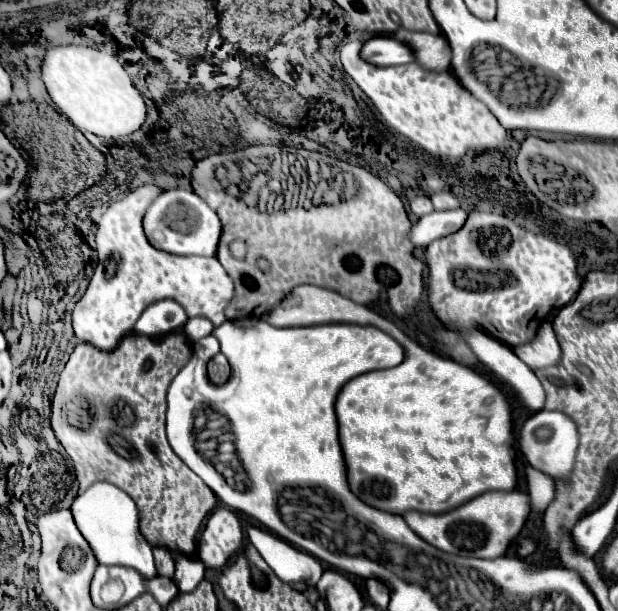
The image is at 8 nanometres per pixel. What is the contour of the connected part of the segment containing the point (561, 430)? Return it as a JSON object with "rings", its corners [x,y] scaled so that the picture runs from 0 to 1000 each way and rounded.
{"rings":[[[877,671],[877,674],[864,678],[858,687],[851,687],[851,694],[845,697],[838,730],[861,763],[867,763],[874,769],[887,769],[887,776],[893,776],[900,786],[906,786],[926,773],[929,746],[932,746],[932,733],[935,733],[935,704],[932,704],[932,694],[916,678]]]}

